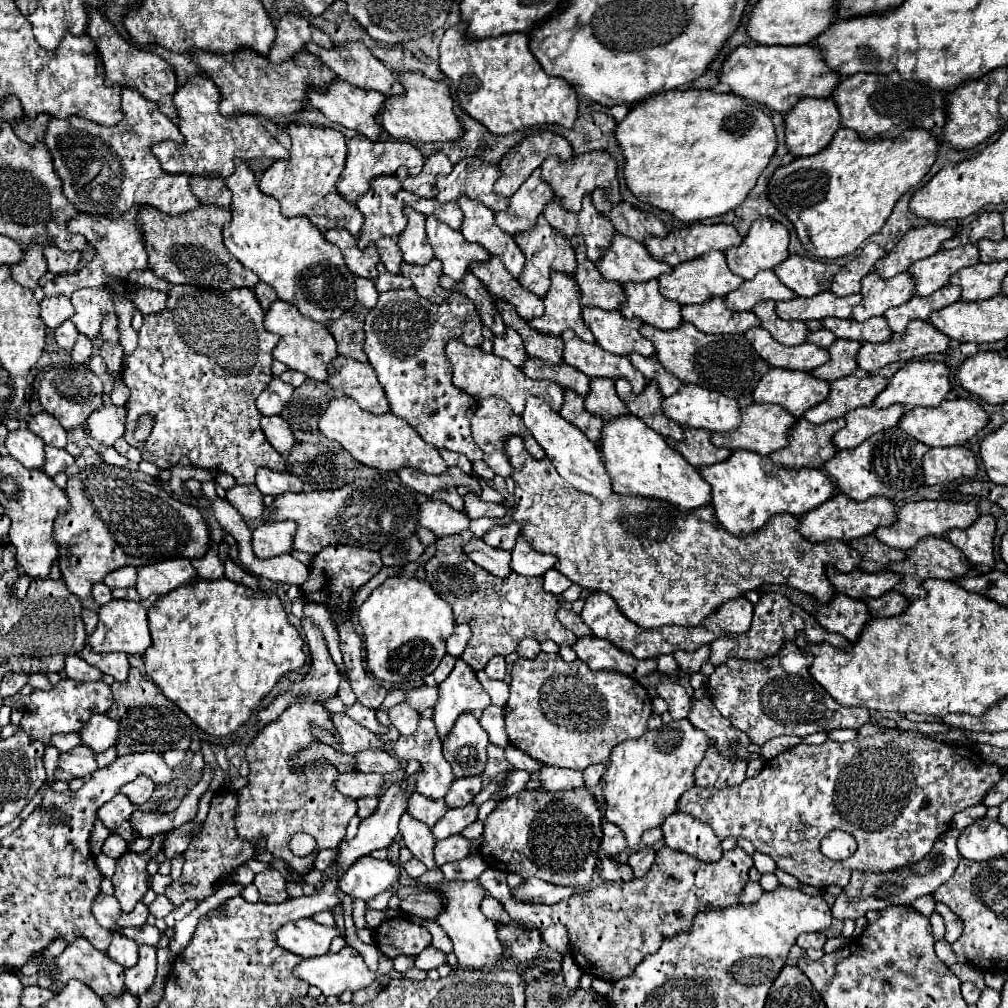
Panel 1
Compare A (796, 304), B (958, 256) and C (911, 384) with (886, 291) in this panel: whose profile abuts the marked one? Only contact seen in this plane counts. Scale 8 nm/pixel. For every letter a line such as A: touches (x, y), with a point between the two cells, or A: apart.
A: touches (856, 304)
B: touches (913, 281)
C: apart

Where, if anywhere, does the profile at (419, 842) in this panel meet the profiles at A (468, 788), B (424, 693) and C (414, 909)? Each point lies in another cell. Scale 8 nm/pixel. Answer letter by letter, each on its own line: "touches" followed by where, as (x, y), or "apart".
A: apart
B: apart
C: apart

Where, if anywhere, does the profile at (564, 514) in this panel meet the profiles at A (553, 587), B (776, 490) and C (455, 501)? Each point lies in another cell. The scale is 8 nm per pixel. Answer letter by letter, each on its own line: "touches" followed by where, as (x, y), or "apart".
A: touches (563, 574)
B: touches (758, 528)
C: apart

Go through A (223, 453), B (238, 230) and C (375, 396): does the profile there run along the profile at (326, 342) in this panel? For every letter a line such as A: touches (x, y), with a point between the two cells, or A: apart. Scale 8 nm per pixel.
A: touches (272, 333)
B: touches (301, 313)
C: touches (326, 367)

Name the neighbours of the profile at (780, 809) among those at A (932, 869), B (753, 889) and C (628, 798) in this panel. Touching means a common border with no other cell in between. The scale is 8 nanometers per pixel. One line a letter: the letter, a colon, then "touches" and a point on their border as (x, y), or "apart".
A: touches (899, 867)
B: apart
C: touches (682, 796)

